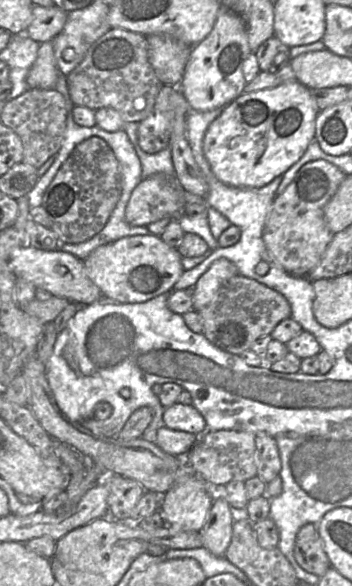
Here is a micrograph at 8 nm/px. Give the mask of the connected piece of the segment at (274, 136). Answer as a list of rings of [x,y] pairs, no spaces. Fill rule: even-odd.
[[[297,81],[251,93],[243,92],[227,104],[208,126],[203,138],[203,153],[212,172],[222,183],[237,188],[260,188],[282,175],[306,151],[314,140],[319,109],[310,89]]]

